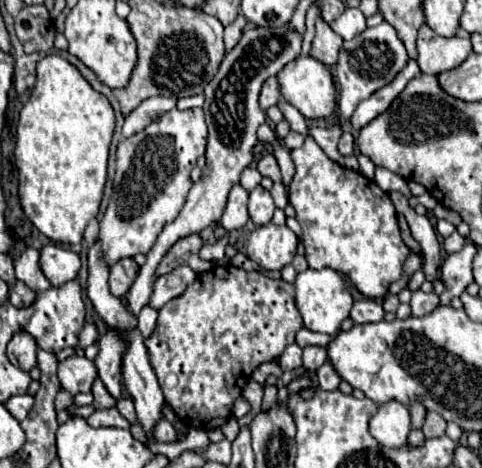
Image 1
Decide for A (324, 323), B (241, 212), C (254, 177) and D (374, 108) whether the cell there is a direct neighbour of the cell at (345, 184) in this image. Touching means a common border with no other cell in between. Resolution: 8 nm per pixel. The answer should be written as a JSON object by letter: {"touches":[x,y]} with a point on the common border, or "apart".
{"A":{"touches":[330,268]},"B":"apart","C":"apart","D":"apart"}

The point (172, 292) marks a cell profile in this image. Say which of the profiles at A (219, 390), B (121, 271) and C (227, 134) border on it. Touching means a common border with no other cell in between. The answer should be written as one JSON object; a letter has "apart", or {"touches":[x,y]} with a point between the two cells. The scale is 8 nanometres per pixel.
{"A":{"touches":[181,293]},"B":"apart","C":{"touches":[151,291]}}

